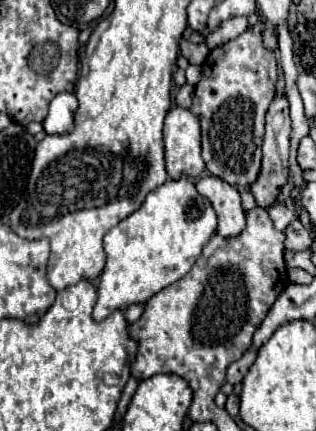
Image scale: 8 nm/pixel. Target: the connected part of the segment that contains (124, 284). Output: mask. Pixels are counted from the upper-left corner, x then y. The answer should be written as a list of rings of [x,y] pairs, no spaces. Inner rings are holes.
[[[186,176],[180,180],[168,180],[150,192],[136,212],[104,236],[106,266],[100,274],[98,302],[92,318],[100,322],[116,310],[126,310],[132,304],[144,304],[162,288],[184,278],[214,232],[216,214],[210,202],[196,192],[194,182]]]

